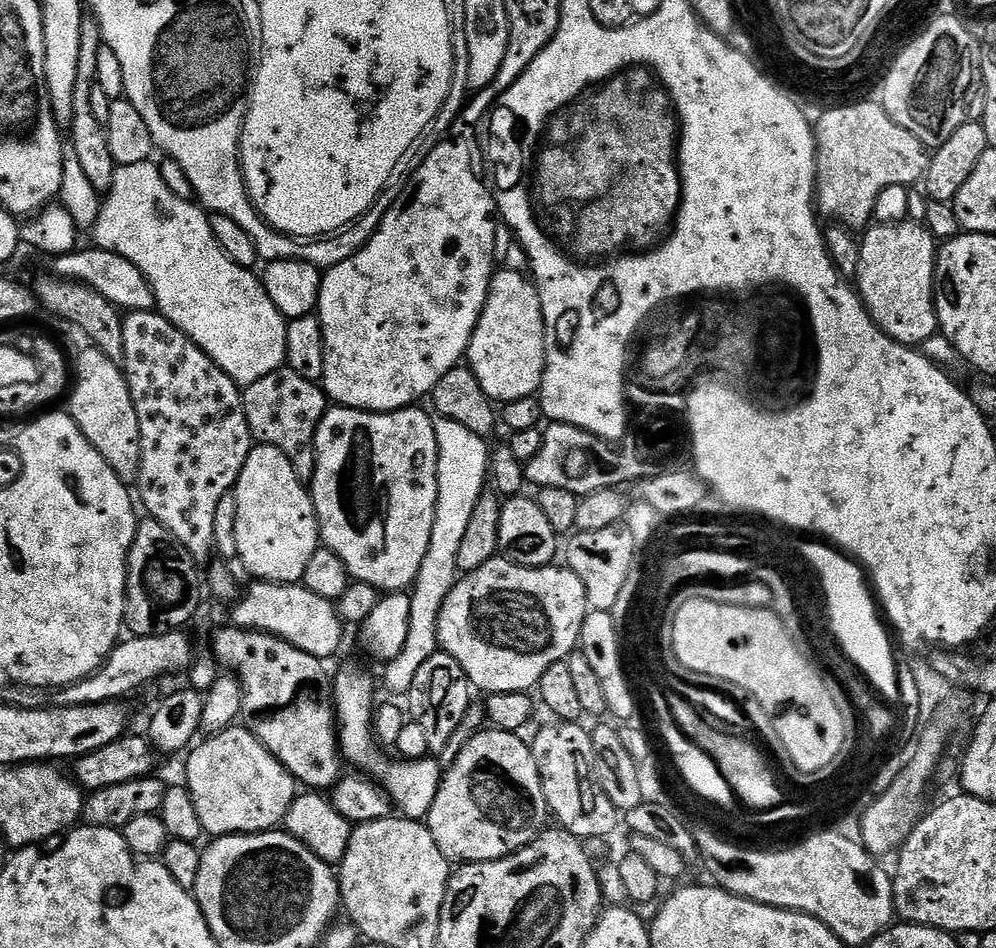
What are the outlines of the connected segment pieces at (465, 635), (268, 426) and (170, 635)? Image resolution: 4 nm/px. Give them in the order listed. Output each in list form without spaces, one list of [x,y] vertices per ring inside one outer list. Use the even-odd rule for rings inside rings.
[[[497,558],[486,562],[486,566],[482,566],[478,570],[461,575],[457,579],[455,586],[446,594],[446,600],[442,602],[442,608],[438,614],[436,642],[439,651],[450,654],[450,658],[454,658],[454,662],[458,662],[462,666],[462,670],[468,675],[468,680],[471,682],[473,689],[480,691],[481,688],[484,694],[491,694],[493,692],[531,693],[539,685],[542,674],[546,674],[546,670],[550,670],[550,666],[554,666],[554,662],[567,660],[573,652],[577,651],[582,622],[587,618],[590,611],[588,599],[586,598],[586,586],[582,586],[582,578],[578,578],[578,574],[574,574],[571,568],[567,566],[556,567],[534,568],[523,564],[516,564],[512,560]]]
[[[285,366],[266,374],[266,378],[258,378],[258,382],[243,389],[242,395],[246,422],[253,441],[282,450],[282,454],[290,458],[298,478],[305,482],[311,481],[316,469],[316,431],[330,407],[323,387],[315,380],[301,378]]]
[[[177,630],[163,632],[160,636],[132,636],[121,639],[94,674],[59,689],[59,707],[73,708],[87,704],[120,702],[125,699],[123,696],[130,695],[135,688],[140,688],[159,676],[172,676],[175,672],[187,673],[192,666],[194,651],[192,652],[192,644],[186,633],[187,631]]]

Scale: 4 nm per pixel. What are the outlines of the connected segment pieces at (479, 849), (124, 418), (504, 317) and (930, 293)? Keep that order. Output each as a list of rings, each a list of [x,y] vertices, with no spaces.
[[[481,730],[461,750],[452,768],[443,773],[440,789],[434,798],[434,806],[430,806],[426,823],[434,842],[438,842],[438,850],[442,850],[450,862],[481,864],[506,858],[511,852],[525,848],[545,831],[550,813],[542,790],[542,778],[538,774],[529,741],[522,737],[515,732]]]
[[[88,346],[88,349],[74,360],[74,383],[67,400],[67,411],[78,430],[82,430],[86,442],[90,442],[90,446],[94,446],[94,450],[98,450],[98,454],[106,458],[106,466],[110,466],[110,470],[118,474],[123,484],[135,485],[140,479],[142,438],[138,414],[134,410],[134,398],[130,398],[130,386],[126,382],[121,365],[106,358],[106,354],[102,354],[96,347]]]
[[[501,270],[493,275],[484,309],[468,344],[466,364],[478,378],[478,386],[482,386],[493,402],[512,404],[515,400],[535,397],[539,393],[544,377],[544,315],[535,283],[524,272]]]
[[[912,223],[876,224],[863,233],[854,287],[860,293],[864,309],[872,315],[872,321],[891,340],[924,346],[920,344],[937,335],[940,326],[934,290],[938,242],[923,223]]]

